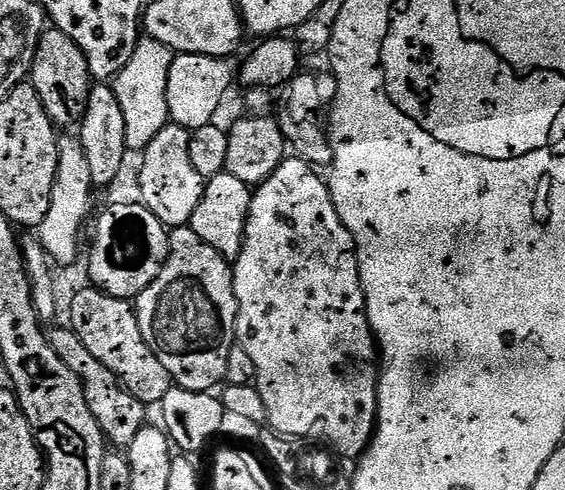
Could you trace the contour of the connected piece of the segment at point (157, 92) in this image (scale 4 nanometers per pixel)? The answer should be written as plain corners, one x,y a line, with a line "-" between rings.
148,36
138,37
135,56
129,61
127,68
111,83
123,108
125,127
129,137
127,146
130,151
145,151
147,144
151,144
151,140
155,140
155,136
159,136
159,132
163,132
163,128
170,125
167,82
173,57
173,51
159,44
159,40

